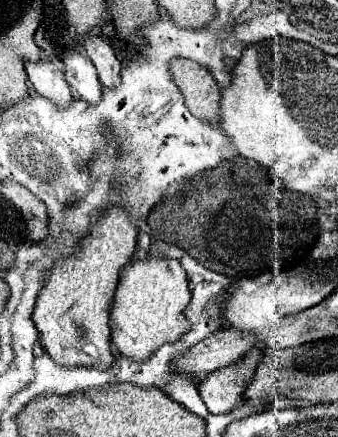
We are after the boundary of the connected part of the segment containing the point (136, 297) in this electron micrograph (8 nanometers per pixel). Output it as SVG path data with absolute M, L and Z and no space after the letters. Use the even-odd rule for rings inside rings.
M136 253L130 263L120 269L116 295L110 305L110 329L116 349L134 361L144 361L144 357L150 357L160 345L180 339L180 335L188 331L188 321L184 321L184 305L188 305L188 299L186 271L178 259L140 257Z

